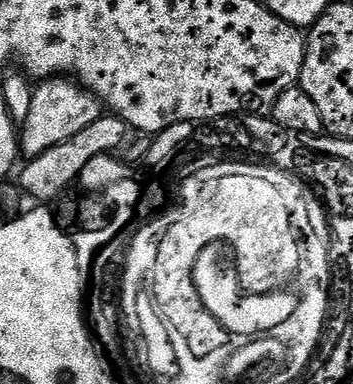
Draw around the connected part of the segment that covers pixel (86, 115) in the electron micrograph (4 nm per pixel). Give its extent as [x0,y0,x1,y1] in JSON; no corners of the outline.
[19,77,105,160]

